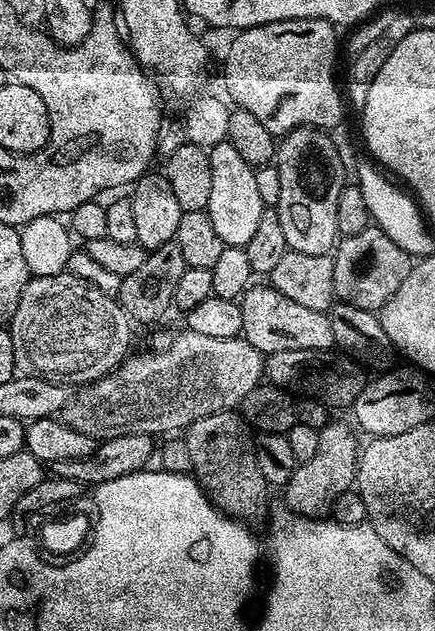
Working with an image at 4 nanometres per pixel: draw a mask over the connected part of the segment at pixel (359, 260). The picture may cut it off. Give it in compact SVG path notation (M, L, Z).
M375 226L365 228L360 234L341 237L332 255L335 297L341 303L351 304L360 310L368 310L371 314L386 307L387 302L393 298L396 290L400 290L400 286L415 265L410 254L396 246L387 234Z

